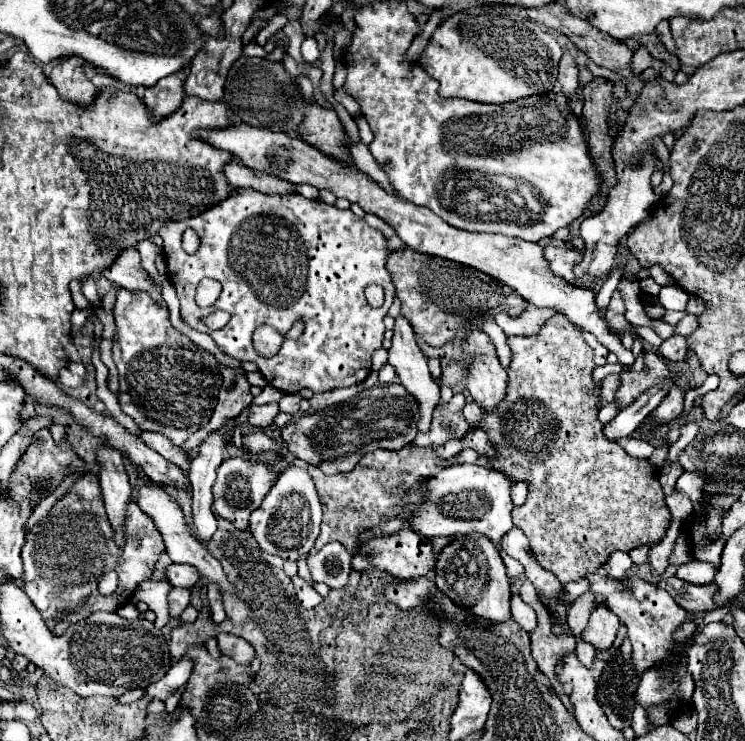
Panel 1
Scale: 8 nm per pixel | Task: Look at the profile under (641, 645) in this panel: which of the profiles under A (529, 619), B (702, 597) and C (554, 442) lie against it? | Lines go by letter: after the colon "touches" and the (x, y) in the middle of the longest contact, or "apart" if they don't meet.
A: apart
B: touches (674, 600)
C: touches (594, 571)

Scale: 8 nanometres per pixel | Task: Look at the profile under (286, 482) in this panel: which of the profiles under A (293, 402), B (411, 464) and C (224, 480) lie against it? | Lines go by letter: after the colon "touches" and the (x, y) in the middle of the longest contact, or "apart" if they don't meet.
A: apart
B: touches (320, 505)
C: touches (258, 506)

